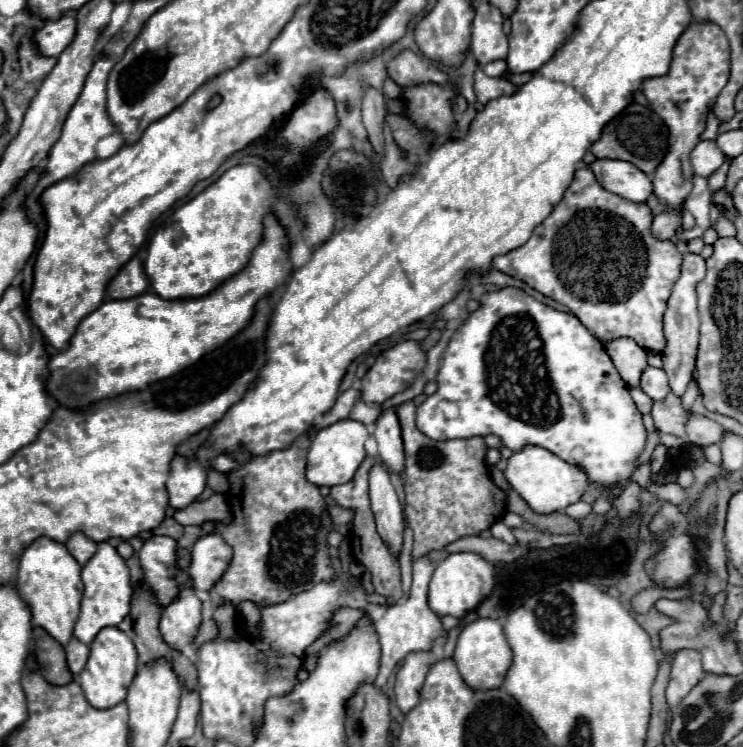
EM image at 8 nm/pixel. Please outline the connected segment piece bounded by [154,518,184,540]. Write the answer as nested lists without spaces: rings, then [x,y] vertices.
[[[166,518],[156,530],[154,530],[156,534],[164,534],[164,536],[170,536],[170,538],[174,538],[174,540],[178,540],[180,536],[182,536],[182,532],[184,532],[184,528],[174,520],[174,518]]]

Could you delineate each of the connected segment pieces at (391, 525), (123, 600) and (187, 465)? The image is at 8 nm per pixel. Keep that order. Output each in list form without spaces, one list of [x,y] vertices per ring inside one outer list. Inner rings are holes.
[[[382,464],[370,470],[370,502],[376,518],[376,530],[392,556],[400,556],[404,542],[404,512],[390,482],[390,474]]]
[[[100,542],[96,554],[82,568],[82,582],[84,582],[84,596],[82,596],[80,616],[74,626],[74,636],[82,644],[90,646],[102,628],[118,626],[124,620],[124,616],[130,612],[130,600],[134,590],[132,590],[128,566],[118,556],[116,548],[110,546],[108,542]]]
[[[176,456],[170,466],[166,490],[174,510],[182,510],[192,504],[206,488],[206,468],[198,460]]]

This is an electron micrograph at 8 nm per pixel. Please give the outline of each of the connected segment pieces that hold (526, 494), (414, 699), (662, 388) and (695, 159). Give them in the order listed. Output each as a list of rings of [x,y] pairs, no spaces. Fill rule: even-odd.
[[[524,446],[520,452],[514,452],[508,458],[508,466],[504,474],[510,486],[528,502],[528,506],[532,506],[532,510],[540,514],[562,512],[566,506],[578,502],[582,494],[592,486],[588,474],[580,466],[568,464],[556,454],[540,446]]]
[[[432,652],[428,654],[408,654],[408,658],[402,662],[402,668],[396,674],[396,704],[402,710],[402,714],[408,714],[420,700],[420,686],[424,684],[428,664],[436,662],[436,656]]]
[[[648,366],[642,372],[640,378],[640,388],[652,398],[652,400],[662,400],[670,390],[668,390],[668,378],[662,368],[652,368]]]
[[[702,140],[692,150],[690,160],[692,160],[694,174],[708,178],[712,172],[716,172],[722,166],[724,154],[720,152],[720,148],[718,148],[718,144],[714,140]]]

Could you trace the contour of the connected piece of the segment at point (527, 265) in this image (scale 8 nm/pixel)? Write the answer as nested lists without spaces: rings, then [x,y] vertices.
[[[582,166],[576,170],[562,202],[542,224],[534,228],[530,240],[524,246],[496,258],[494,268],[526,282],[536,292],[566,306],[598,340],[608,342],[612,338],[628,336],[646,350],[662,352],[662,316],[672,286],[680,278],[682,254],[670,240],[656,242],[656,238],[650,234],[650,224],[652,214],[646,204],[628,202],[604,190],[594,172],[588,166]]]

